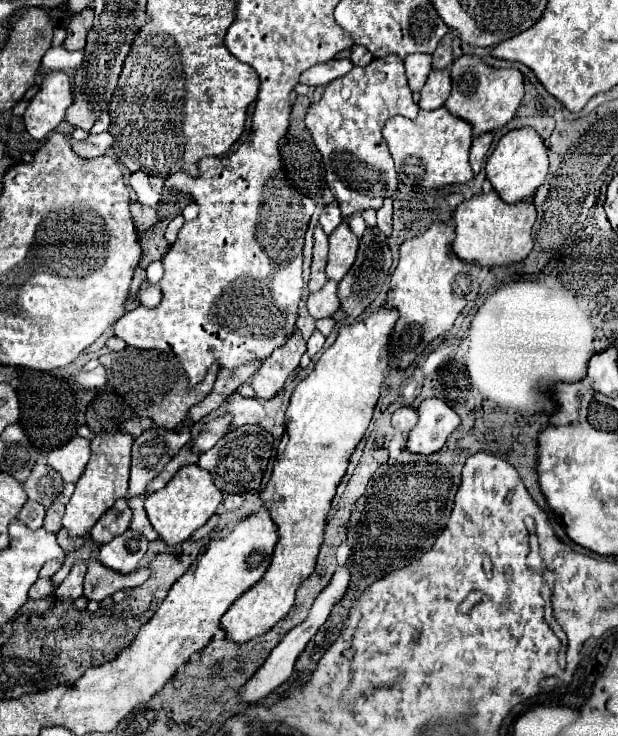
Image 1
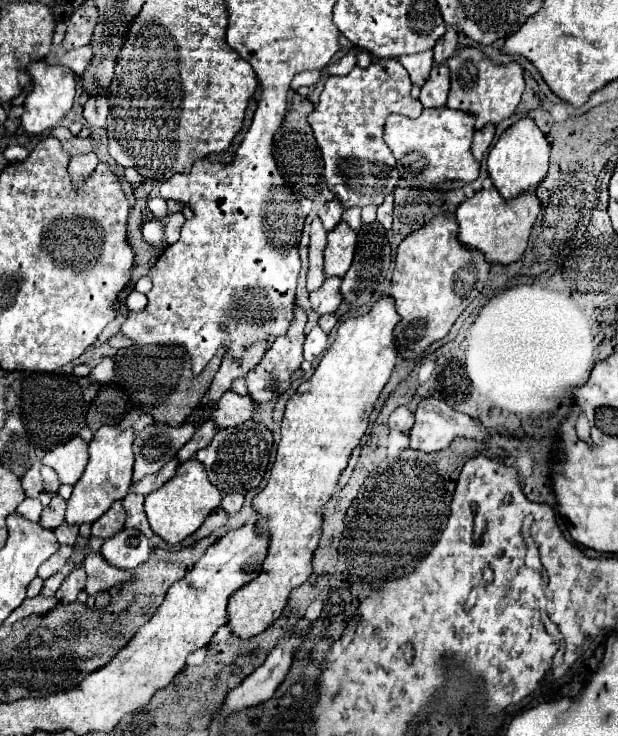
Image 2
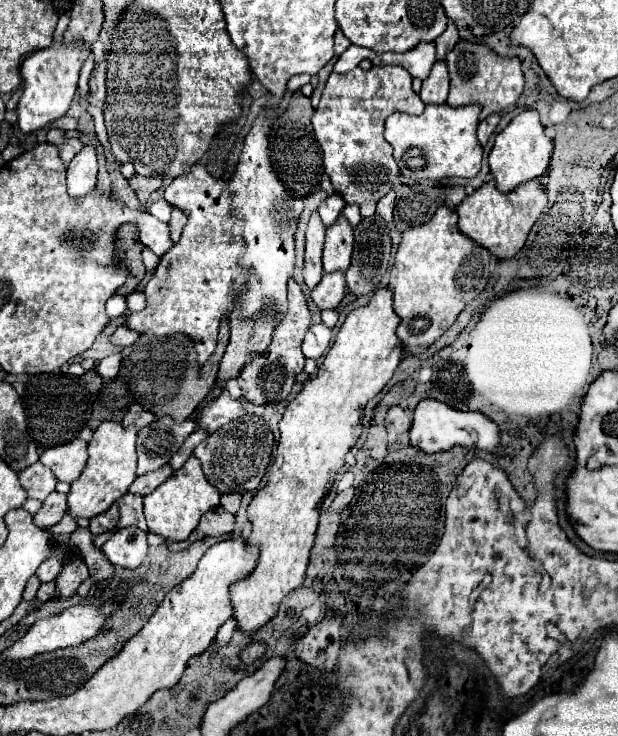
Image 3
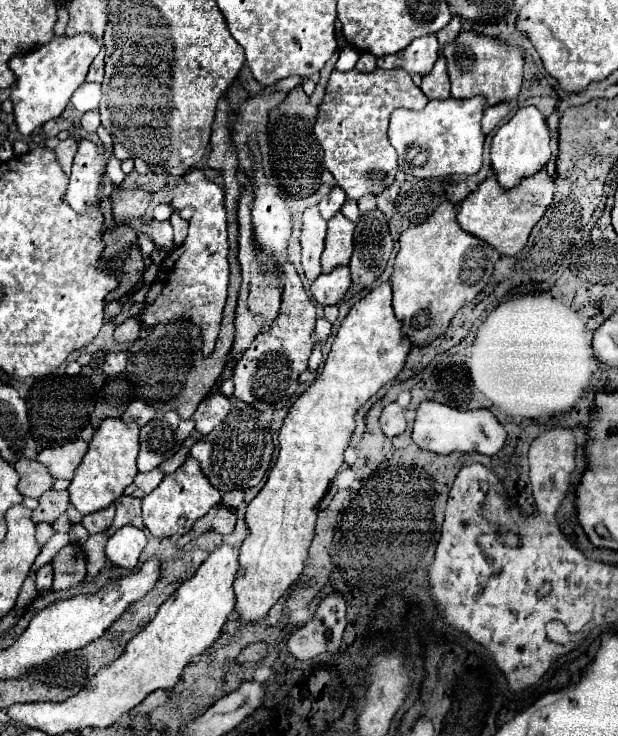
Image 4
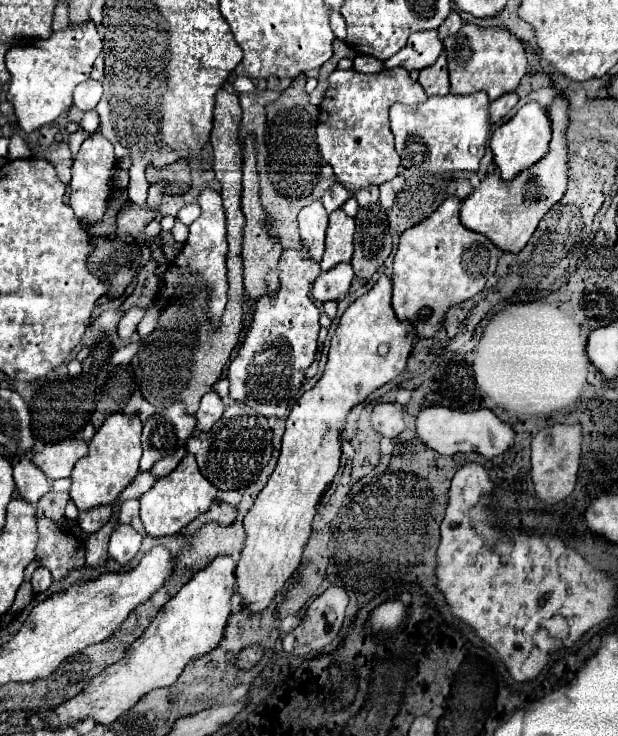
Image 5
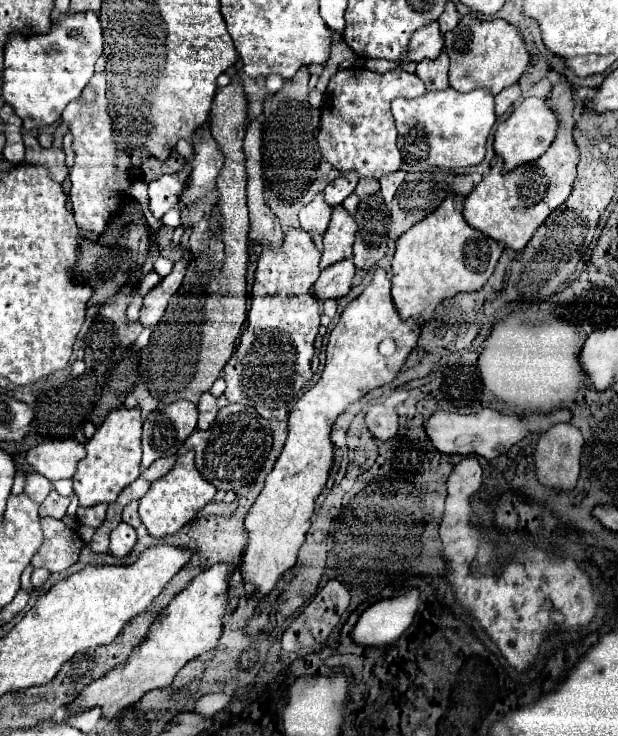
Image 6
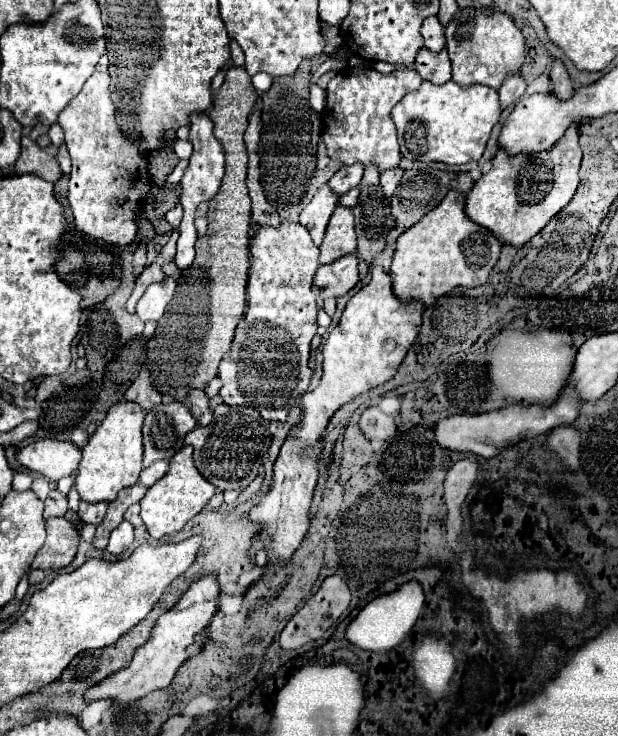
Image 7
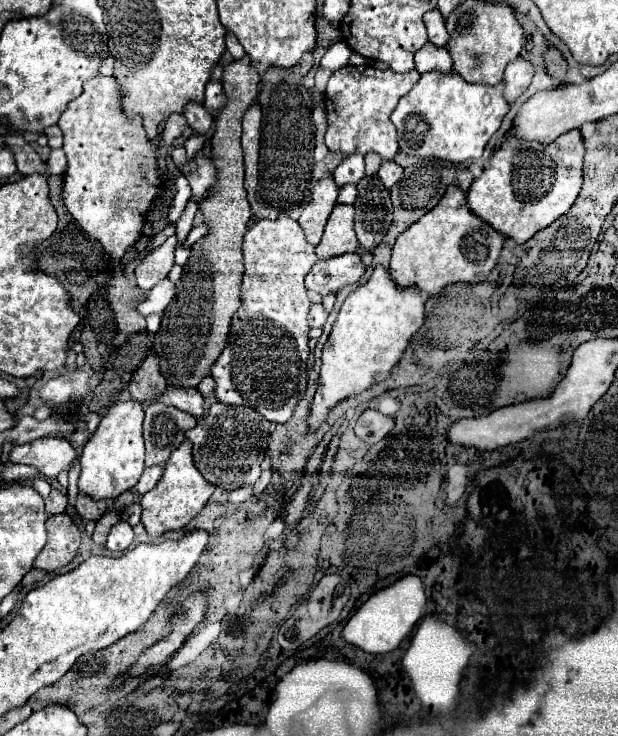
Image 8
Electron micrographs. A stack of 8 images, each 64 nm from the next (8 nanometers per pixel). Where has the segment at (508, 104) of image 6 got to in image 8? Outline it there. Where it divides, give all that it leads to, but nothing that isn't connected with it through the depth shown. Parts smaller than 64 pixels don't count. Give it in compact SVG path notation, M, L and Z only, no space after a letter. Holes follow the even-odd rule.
M522 56L520 60L514 60L512 64L508 64L506 72L504 72L504 98L506 102L514 102L520 94L524 94L524 90L530 86L534 76L534 66L530 62L526 62Z

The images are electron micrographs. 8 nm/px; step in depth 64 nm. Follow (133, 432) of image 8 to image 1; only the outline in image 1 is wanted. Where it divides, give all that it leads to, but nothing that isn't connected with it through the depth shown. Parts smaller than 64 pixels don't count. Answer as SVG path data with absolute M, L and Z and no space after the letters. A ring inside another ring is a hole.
M98 432L92 438L92 456L90 462L76 482L76 490L70 496L66 512L62 516L62 526L68 530L70 538L86 536L98 518L114 506L118 498L124 498L128 492L128 468L130 468L130 448L132 448L130 434L122 432Z

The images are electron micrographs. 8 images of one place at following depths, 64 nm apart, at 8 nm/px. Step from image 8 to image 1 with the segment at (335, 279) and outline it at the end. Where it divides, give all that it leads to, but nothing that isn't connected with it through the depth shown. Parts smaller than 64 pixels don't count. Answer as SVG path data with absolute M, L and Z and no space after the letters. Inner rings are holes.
M328 280L320 292L308 296L306 306L308 306L308 312L310 312L310 316L312 316L314 320L320 320L320 318L332 316L332 314L340 308L340 302L338 302L336 290L338 290L338 282Z

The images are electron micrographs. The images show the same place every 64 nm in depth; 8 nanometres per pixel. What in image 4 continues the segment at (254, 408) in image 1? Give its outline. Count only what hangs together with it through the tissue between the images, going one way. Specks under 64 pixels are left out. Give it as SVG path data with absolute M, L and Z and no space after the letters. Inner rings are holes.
M210 394L206 400L202 400L202 404L198 406L198 410L192 416L195 422L195 429L200 434L208 434L234 410L236 410L236 406L232 404L232 400L228 396Z

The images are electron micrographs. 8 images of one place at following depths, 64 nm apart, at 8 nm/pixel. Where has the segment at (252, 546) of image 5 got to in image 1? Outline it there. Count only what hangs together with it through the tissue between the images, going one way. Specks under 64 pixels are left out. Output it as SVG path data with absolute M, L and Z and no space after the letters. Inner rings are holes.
M384 306L360 322L342 326L336 342L328 350L322 352L314 370L304 380L298 382L290 398L290 406L286 410L288 422L286 422L286 432L278 446L274 472L266 490L262 492L262 502L278 526L280 540L272 554L272 564L268 572L264 574L264 580L260 580L260 584L244 592L244 596L240 596L240 600L236 600L236 604L232 604L232 608L222 616L220 626L226 632L228 640L244 644L268 632L270 628L274 628L294 606L294 596L298 586L314 572L330 502L336 494L336 486L340 478L346 474L350 454L354 452L356 444L360 442L360 438L364 436L370 424L372 410L380 396L384 372L388 370L388 338L396 320L398 320L398 312L394 308Z

